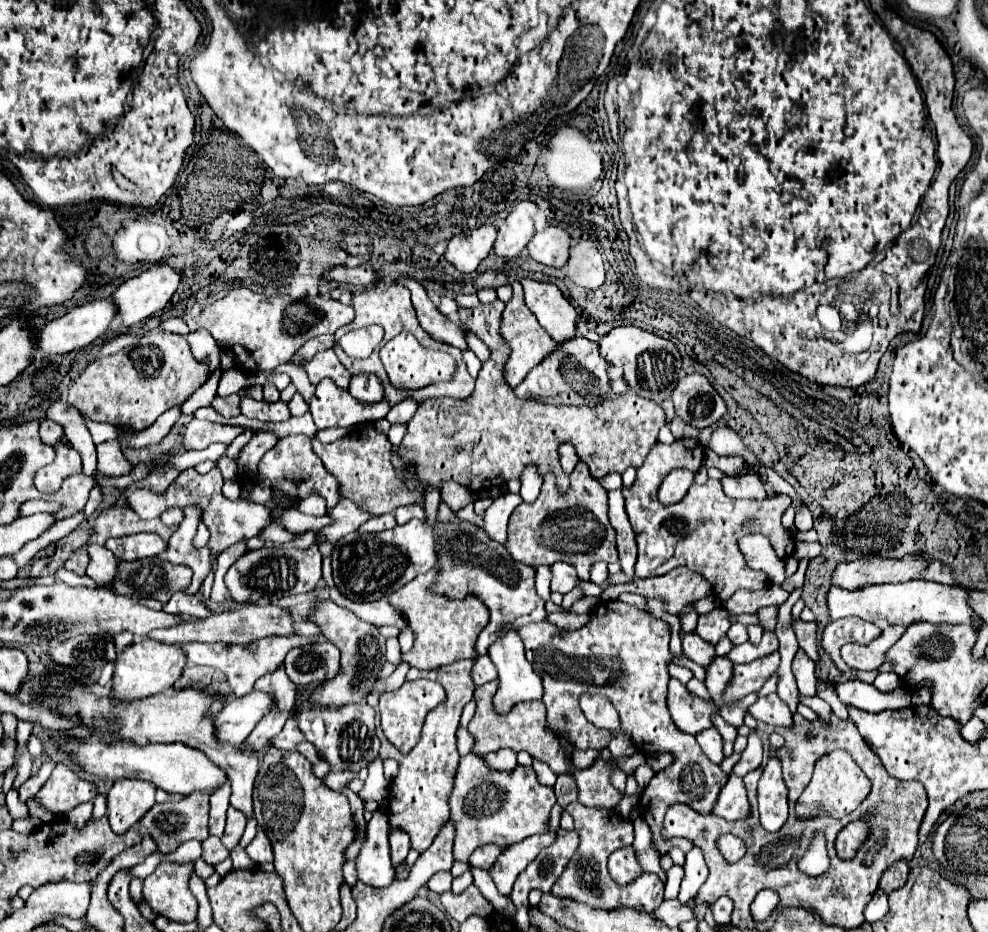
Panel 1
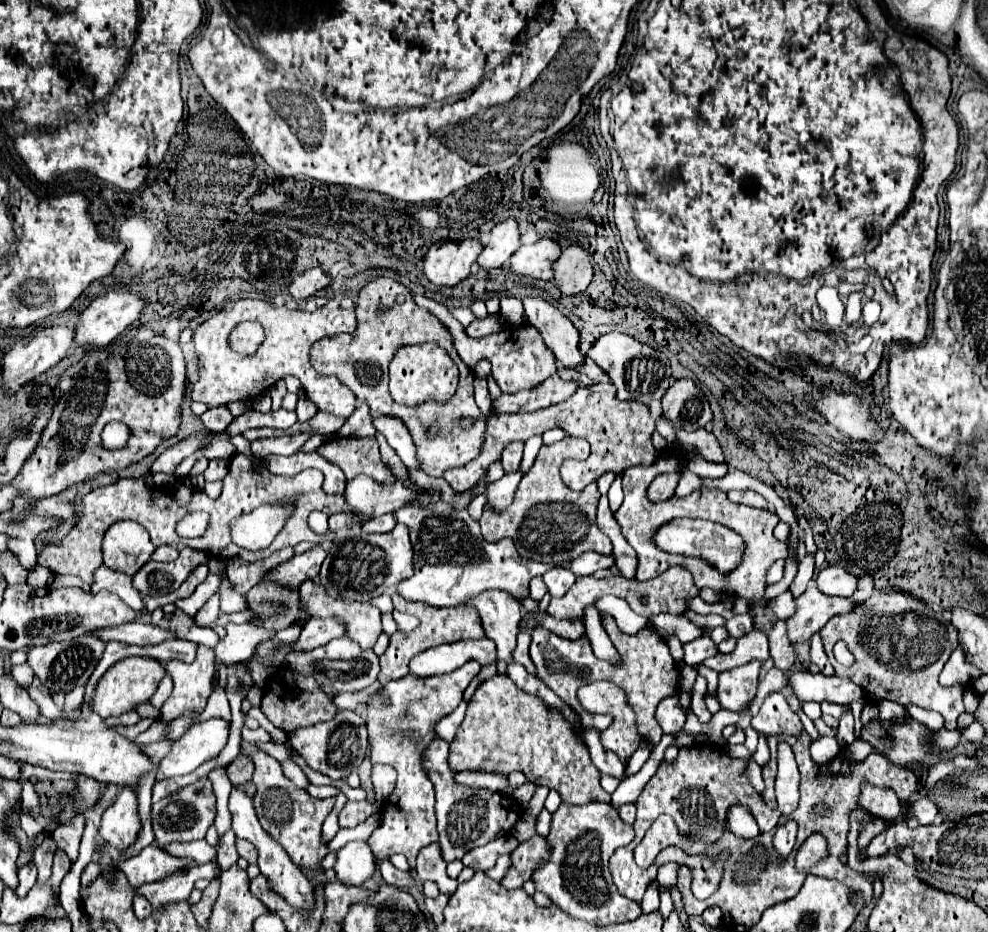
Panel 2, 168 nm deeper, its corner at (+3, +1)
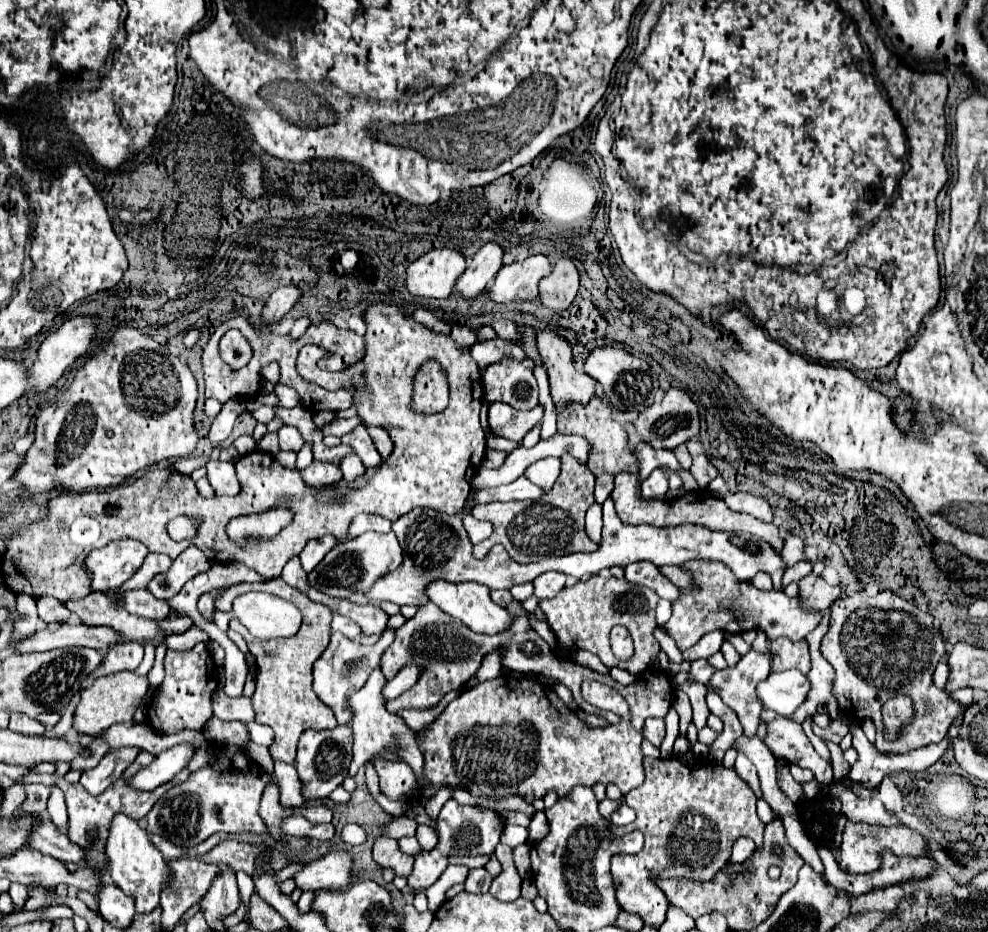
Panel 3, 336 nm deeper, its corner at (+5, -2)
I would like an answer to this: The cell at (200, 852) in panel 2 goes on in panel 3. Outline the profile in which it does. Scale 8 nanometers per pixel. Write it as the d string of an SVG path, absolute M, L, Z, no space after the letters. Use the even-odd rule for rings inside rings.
M153 834L149 840L153 842L153 846L155 846L155 848L163 854L163 858L167 858L167 860L177 860L177 858L181 858L181 854L183 854L183 850L181 850L179 846L173 846L173 844L167 842L165 838L159 838L157 834Z

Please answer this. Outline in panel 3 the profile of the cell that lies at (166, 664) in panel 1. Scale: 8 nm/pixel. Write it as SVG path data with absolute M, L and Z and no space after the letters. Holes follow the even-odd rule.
M117 672L107 674L103 678L95 678L91 686L81 690L79 704L73 712L73 730L85 736L97 736L99 732L107 730L117 722L131 722L133 712L141 704L147 688L149 688L147 676L137 676L135 672Z

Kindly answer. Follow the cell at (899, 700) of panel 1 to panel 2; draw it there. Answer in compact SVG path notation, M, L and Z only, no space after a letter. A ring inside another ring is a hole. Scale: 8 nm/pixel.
M791 673L789 687L793 689L799 701L831 701L837 705L851 705L851 703L867 703L865 691L849 679L837 675L821 675L821 673Z

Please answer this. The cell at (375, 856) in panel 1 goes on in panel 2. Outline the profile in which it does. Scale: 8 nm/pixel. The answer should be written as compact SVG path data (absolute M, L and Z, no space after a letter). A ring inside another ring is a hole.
M351 841L337 853L337 879L347 885L361 885L375 875L375 855L367 841Z

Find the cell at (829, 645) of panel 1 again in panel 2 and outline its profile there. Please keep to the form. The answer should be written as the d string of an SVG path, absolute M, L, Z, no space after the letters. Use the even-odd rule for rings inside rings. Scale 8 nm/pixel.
M903 593L879 595L863 601L861 607L849 615L835 615L819 635L835 673L861 685L869 695L869 701L877 703L889 699L903 707L915 703L927 711L941 713L945 729L957 727L957 717L965 711L963 693L967 691L967 685L955 683L951 687L943 687L939 683L939 673L959 643L957 629L945 621L943 613ZM839 639L849 645L855 655L855 665L843 667L835 661L833 645Z

